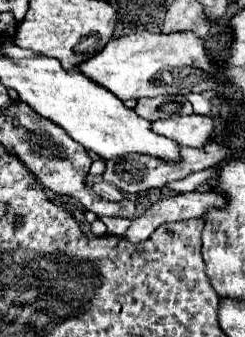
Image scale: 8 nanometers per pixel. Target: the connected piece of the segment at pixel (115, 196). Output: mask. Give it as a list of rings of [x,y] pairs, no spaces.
[[[101,182],[101,184],[95,184],[95,192],[97,192],[97,194],[101,196],[101,198],[109,200],[109,202],[121,202],[121,200],[125,198],[121,190],[117,190],[115,186],[111,186],[111,184],[107,184],[107,182]]]

